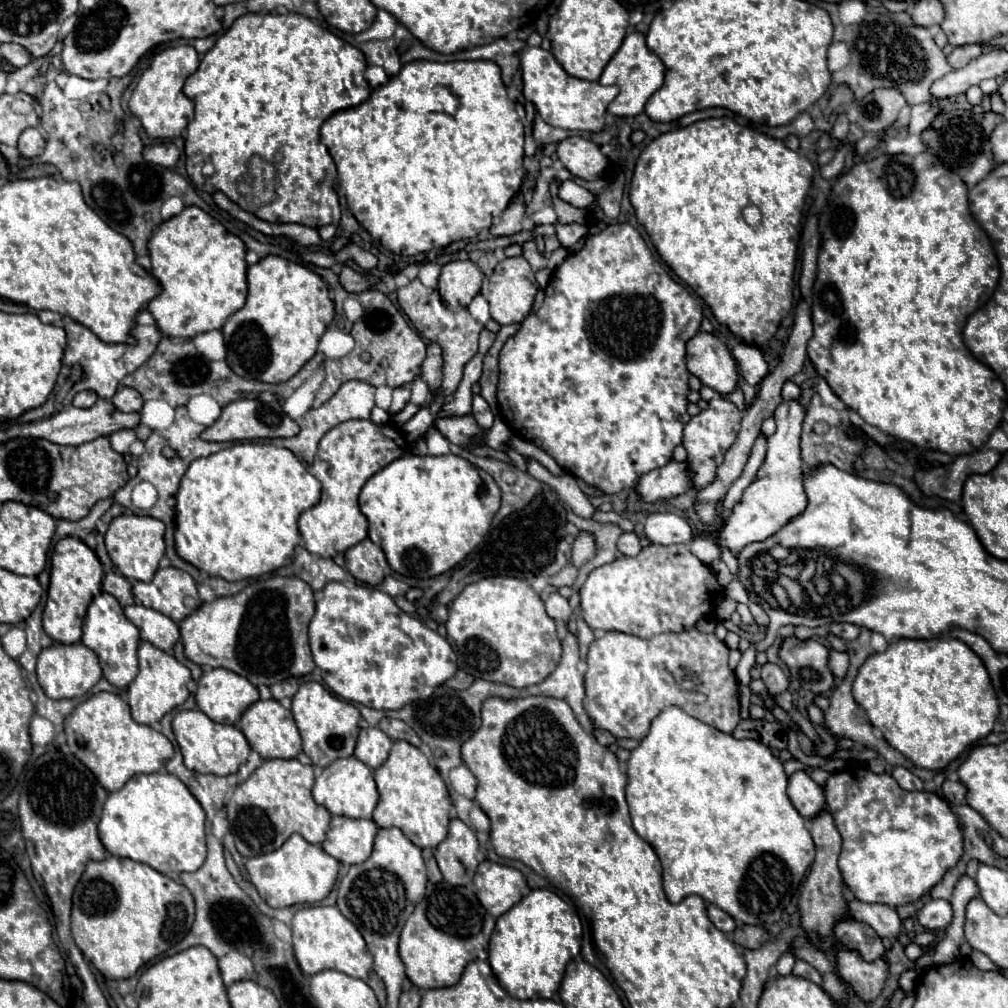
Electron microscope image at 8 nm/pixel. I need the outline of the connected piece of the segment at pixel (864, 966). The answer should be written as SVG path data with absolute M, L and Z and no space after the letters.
M839 949L839 953L835 953L835 963L839 969L839 977L865 1003L879 997L889 977L889 963L885 961L885 957L879 957L879 961L869 963L863 961L863 957L855 953L855 949Z

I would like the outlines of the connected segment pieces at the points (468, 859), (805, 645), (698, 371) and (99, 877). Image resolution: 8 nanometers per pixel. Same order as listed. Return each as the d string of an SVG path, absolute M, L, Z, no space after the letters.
M451 819L449 835L435 849L435 859L443 879L451 885L469 885L473 881L477 861L477 837L461 819Z
M787 637L779 647L779 657L789 667L791 677L815 695L825 693L835 683L827 667L827 655L829 649L815 639L799 641L797 637Z
M699 331L687 341L687 369L699 377L703 385L719 391L721 395L731 393L737 387L737 365L731 351L715 335Z
M109 855L103 861L89 861L81 875L75 893L71 913L71 932L83 957L107 979L129 979L141 965L165 953L171 945L179 943L193 925L195 903L187 887L171 877L151 869L149 865Z

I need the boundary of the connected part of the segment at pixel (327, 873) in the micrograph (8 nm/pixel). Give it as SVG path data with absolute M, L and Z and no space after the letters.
M295 833L279 849L247 859L245 869L249 873L251 883L255 885L259 895L267 901L267 905L281 909L289 905L305 905L305 903L311 905L323 901L335 885L339 873L339 861L323 853L319 845L307 843L301 835Z

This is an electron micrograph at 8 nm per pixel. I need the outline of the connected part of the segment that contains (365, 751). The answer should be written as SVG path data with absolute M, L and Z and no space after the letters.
M363 727L357 739L357 747L355 747L355 757L359 761L363 761L367 767L377 769L379 765L383 765L383 761L387 761L389 751L391 751L393 741L377 727Z

